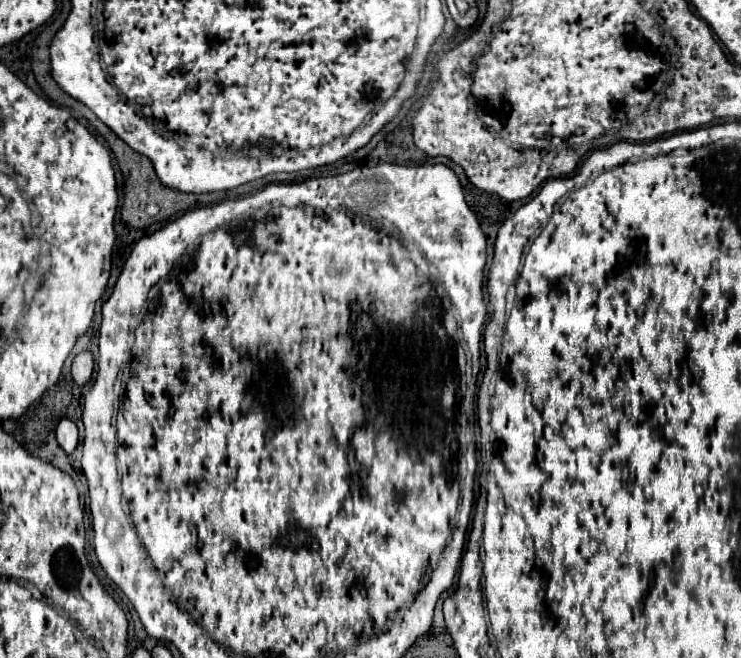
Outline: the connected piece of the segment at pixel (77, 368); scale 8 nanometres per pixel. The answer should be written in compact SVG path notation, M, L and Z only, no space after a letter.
M88 351L80 353L74 357L74 363L72 363L72 379L78 387L84 387L90 377L92 377L92 371L94 371L94 361L92 361L92 355Z

